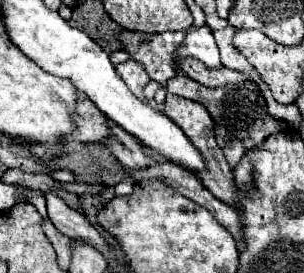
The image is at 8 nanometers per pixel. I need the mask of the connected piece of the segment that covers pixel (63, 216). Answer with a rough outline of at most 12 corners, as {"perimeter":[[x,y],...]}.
{"perimeter":[[45,193],[47,217],[63,235],[83,239],[103,255],[105,239],[83,213]]}

